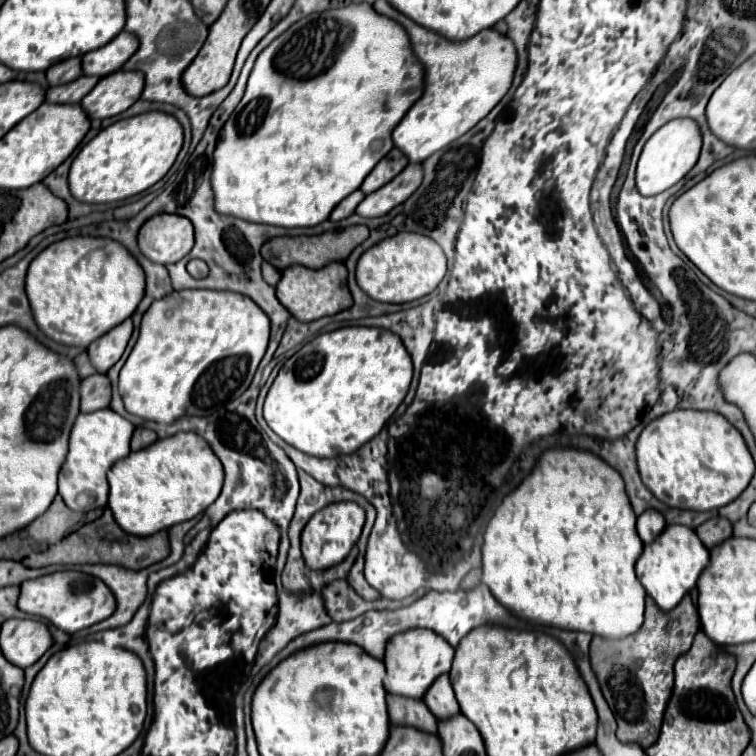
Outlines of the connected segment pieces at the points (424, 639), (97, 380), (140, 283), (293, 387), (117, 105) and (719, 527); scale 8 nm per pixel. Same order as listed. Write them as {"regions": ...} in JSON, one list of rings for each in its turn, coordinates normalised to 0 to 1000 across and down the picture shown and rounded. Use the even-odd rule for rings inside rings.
{"regions":[[[[544,831],[530,839],[522,839],[520,844],[515,844],[509,854],[507,876],[509,876],[512,892],[509,892],[507,907],[517,918],[560,923],[562,913],[575,902],[575,897],[597,886],[599,865],[602,865],[599,854],[594,854],[594,849],[589,849],[589,844],[581,844],[581,839],[575,839],[573,833]]],[[[123,495],[107,508],[107,545],[142,540],[147,532],[147,505],[139,495]]],[[[99,312],[62,325],[38,352],[36,392],[44,405],[49,431],[73,452],[115,460],[123,450],[171,421],[192,389],[192,360],[173,333],[147,315]]],[[[456,431],[419,444],[374,481],[353,519],[348,550],[364,574],[403,601],[419,606],[464,601],[504,571],[515,550],[533,532],[544,500],[546,481],[530,447],[509,434]]],[[[155,93],[136,101],[128,114],[107,132],[118,156],[147,156],[165,148],[189,122],[192,101],[187,95]]],[[[948,683],[948,685],[940,685],[940,688],[930,690],[919,704],[922,704],[922,709],[927,712],[927,717],[935,725],[943,725],[946,720],[951,720],[951,717],[956,717],[956,714],[962,714],[967,709],[967,698],[970,696],[967,696],[967,690],[962,685]]]]}

